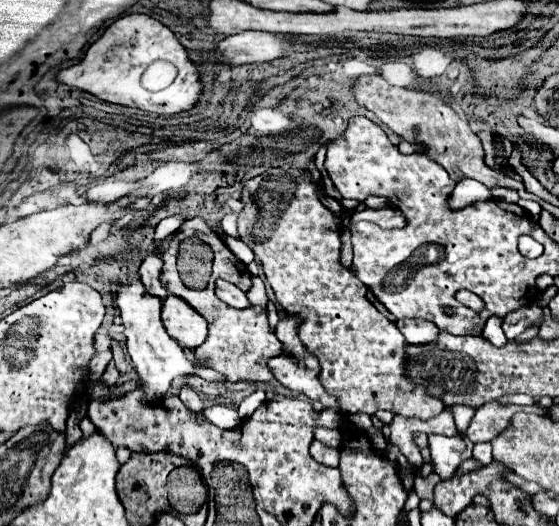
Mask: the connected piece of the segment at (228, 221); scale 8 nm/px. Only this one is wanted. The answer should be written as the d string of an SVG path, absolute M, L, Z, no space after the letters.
M235 213L225 215L225 217L223 217L223 221L221 221L221 227L225 229L225 233L227 233L227 235L231 235L231 237L239 239L239 235L237 235L237 215L235 215Z

